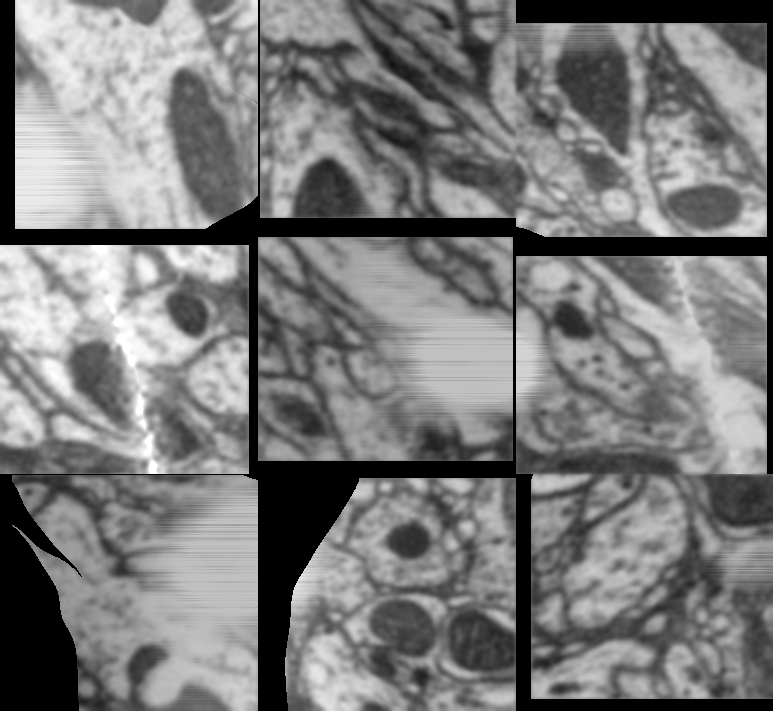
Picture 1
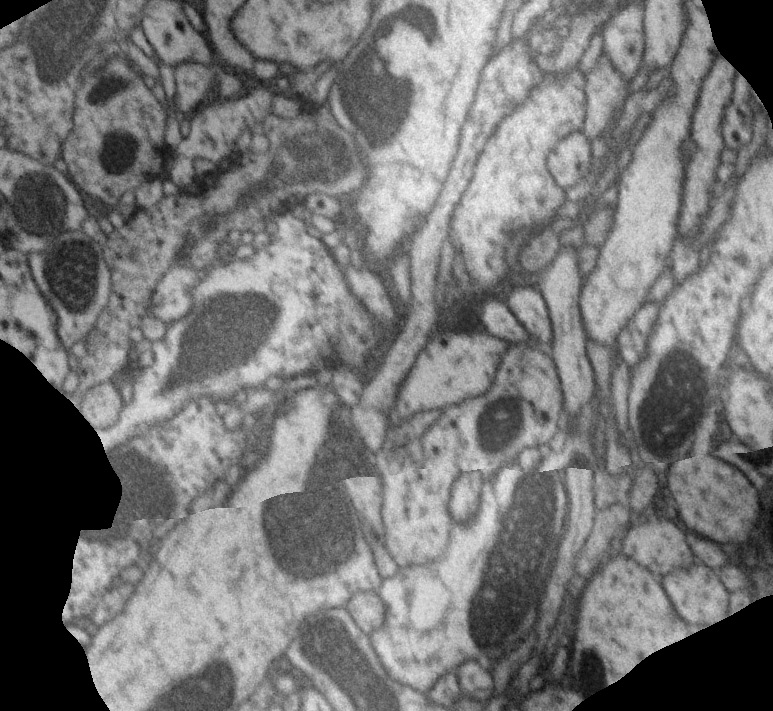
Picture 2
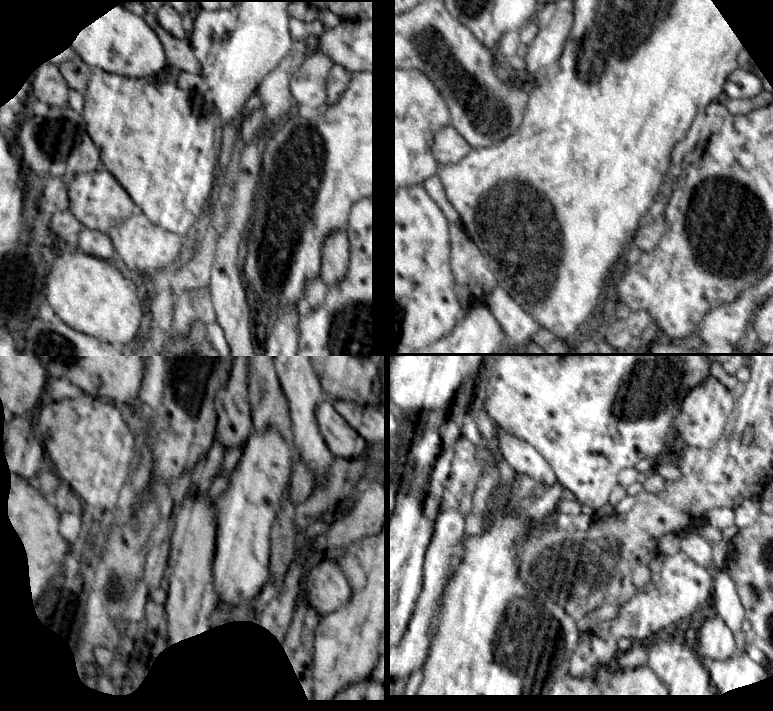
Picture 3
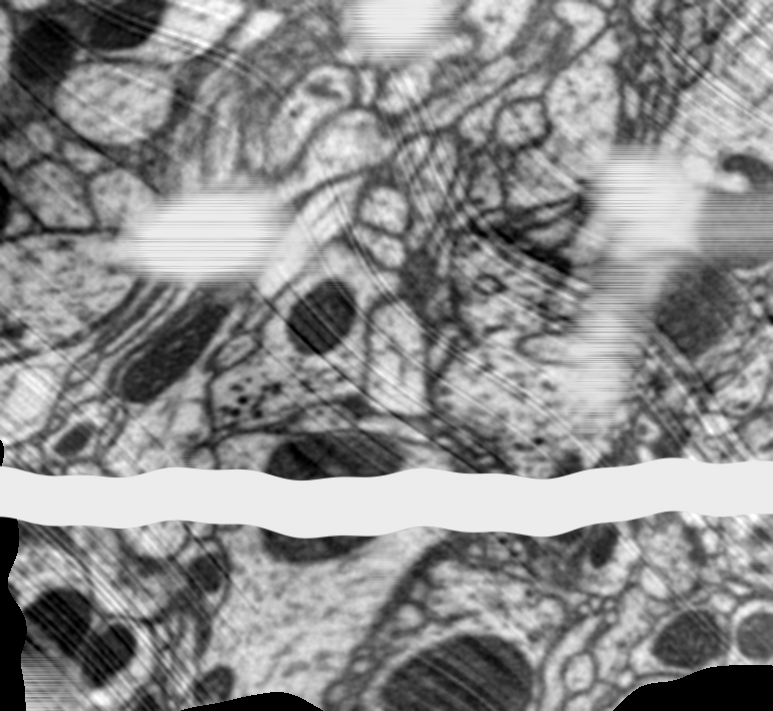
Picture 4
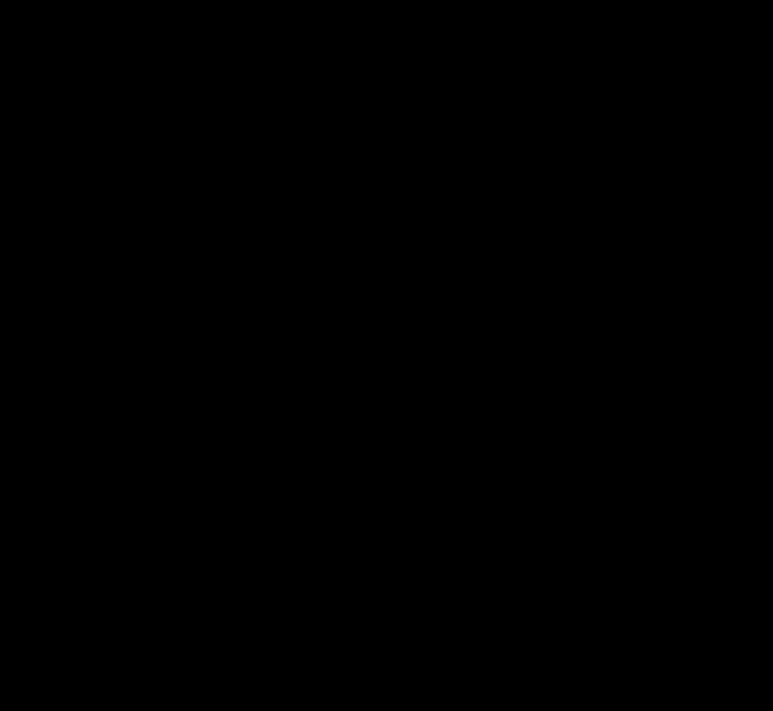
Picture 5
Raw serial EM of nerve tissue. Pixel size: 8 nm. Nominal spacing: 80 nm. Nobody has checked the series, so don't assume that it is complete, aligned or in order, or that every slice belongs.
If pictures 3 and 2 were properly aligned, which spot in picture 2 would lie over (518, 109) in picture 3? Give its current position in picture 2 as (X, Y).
(295, 639)

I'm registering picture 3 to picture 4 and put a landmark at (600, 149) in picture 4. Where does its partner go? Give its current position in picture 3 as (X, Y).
(401, 623)

